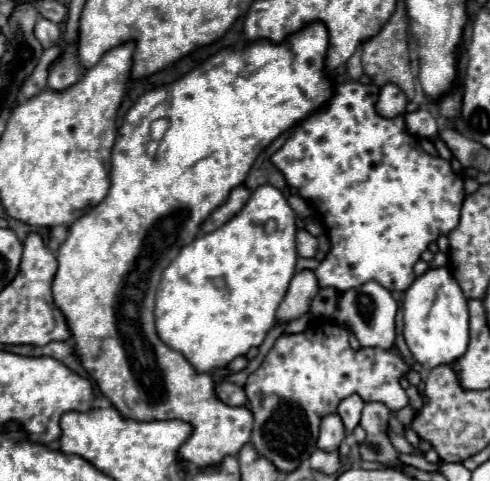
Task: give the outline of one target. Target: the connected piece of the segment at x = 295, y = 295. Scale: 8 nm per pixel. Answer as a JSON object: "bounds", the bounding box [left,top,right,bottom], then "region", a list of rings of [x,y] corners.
{"bounds":[276,271,318,323],"region":[[[300,271],[290,281],[290,289],[276,311],[276,323],[290,323],[304,317],[310,311],[310,303],[318,293],[318,281],[314,271]]]}

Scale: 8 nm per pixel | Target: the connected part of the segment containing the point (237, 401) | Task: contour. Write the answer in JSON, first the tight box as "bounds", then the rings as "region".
{"bounds":[214,381,246,407],"region":[[[220,381],[220,383],[214,387],[214,391],[216,391],[216,397],[218,397],[222,403],[230,405],[230,407],[236,407],[236,405],[244,405],[244,403],[246,403],[244,389],[238,387],[236,383]]]}

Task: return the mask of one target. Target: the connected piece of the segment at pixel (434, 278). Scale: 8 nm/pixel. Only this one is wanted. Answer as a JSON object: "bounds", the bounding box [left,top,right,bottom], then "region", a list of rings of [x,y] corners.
{"bounds":[404,267,470,369],"region":[[[446,267],[428,269],[418,277],[410,289],[404,293],[404,339],[414,359],[424,369],[434,369],[438,365],[458,361],[470,341],[468,333],[468,305],[462,289]]]}

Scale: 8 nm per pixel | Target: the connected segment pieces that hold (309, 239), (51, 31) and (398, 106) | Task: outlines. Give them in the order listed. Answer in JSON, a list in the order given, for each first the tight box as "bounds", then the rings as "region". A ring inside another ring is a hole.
[{"bounds":[296,229,318,257],"region":[[[300,229],[296,235],[296,249],[300,257],[314,257],[318,249],[318,241],[306,229]]]},{"bounds":[34,17,62,49],"region":[[[40,17],[40,19],[36,21],[34,35],[38,37],[38,41],[42,43],[42,47],[44,47],[44,49],[48,49],[48,47],[56,45],[56,43],[60,41],[60,37],[62,37],[60,27],[58,27],[56,23],[52,23],[52,21],[48,21],[48,19],[44,19],[44,17]]]},{"bounds":[376,85,408,117],"region":[[[384,85],[380,89],[376,111],[382,117],[396,117],[406,111],[406,103],[408,103],[408,99],[404,101],[404,93],[398,85]]]}]

